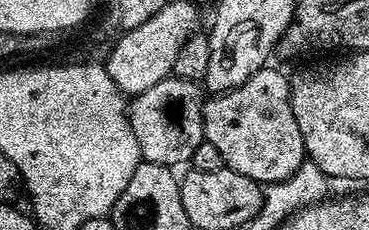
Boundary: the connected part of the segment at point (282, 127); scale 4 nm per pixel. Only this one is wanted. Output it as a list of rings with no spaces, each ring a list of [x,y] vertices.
[[[264,68],[258,70],[245,84],[228,90],[225,94],[208,97],[203,103],[203,137],[209,144],[221,152],[224,167],[233,172],[241,172],[241,176],[249,176],[249,180],[260,184],[280,182],[293,172],[305,160],[301,128],[297,128],[297,120],[293,116],[293,108],[289,101],[289,78],[279,70]]]

